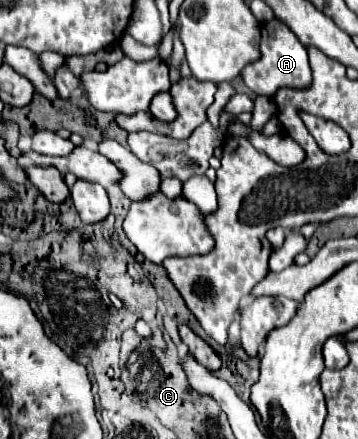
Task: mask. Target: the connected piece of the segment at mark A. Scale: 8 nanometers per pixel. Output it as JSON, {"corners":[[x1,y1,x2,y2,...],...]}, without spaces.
{"corners":[[272,20,270,28,262,27,260,40,260,56,256,62,250,62,244,70,242,70,242,78,246,82,246,86,260,96,274,96,274,92,282,86,290,86,290,88,308,88,312,82,312,70,308,64,308,54,306,54,306,46,294,36,294,32,290,32,290,28,286,28,284,22,280,20]]}

